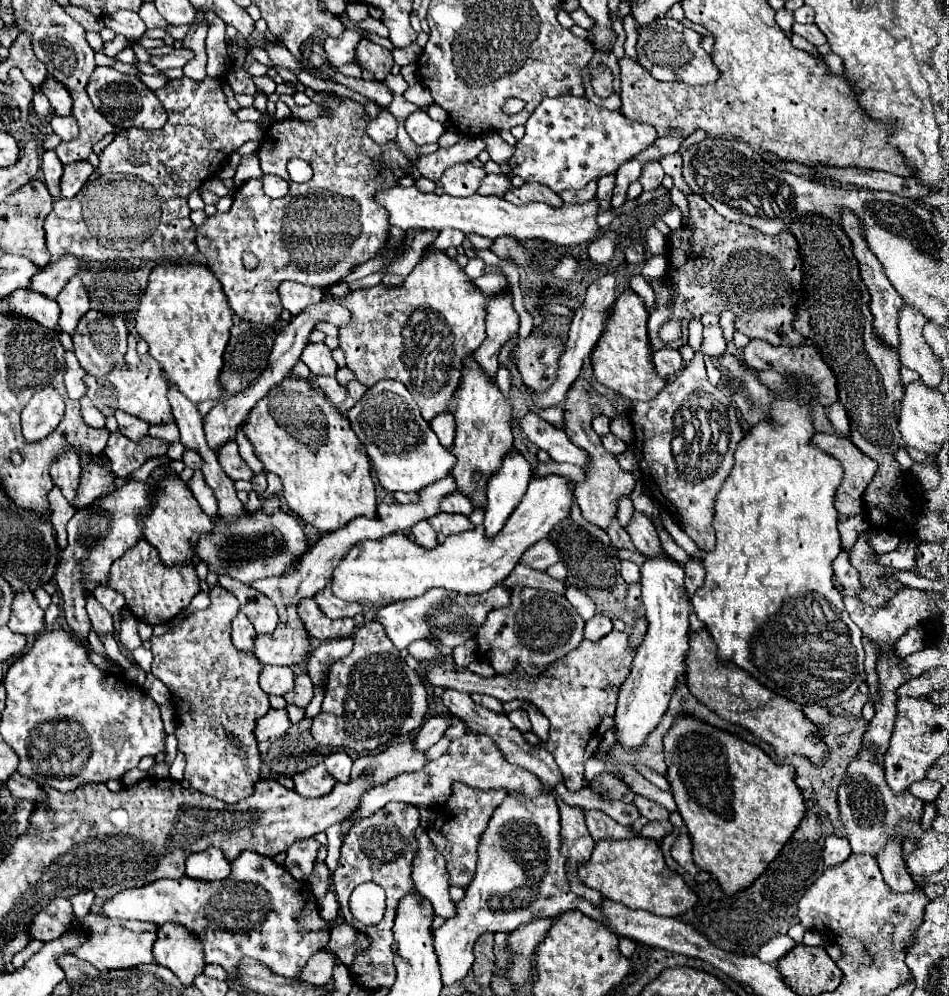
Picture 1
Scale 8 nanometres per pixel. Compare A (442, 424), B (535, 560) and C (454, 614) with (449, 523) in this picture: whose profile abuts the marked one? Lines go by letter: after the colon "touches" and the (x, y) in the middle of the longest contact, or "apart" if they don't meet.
A: apart
B: apart
C: apart

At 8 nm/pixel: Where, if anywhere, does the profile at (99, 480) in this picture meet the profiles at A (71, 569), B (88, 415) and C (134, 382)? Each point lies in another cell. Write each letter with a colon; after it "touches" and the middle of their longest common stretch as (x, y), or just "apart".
A: touches (95, 500)
B: apart
C: apart

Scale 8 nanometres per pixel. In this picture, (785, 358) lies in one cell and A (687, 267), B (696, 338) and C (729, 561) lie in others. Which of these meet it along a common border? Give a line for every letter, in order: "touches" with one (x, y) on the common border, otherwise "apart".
A: touches (777, 344)
B: apart
C: touches (799, 374)

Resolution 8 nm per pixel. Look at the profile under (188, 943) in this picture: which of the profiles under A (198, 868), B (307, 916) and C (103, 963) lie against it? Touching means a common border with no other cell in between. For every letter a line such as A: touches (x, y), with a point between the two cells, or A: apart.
A: apart
B: touches (192, 932)
C: touches (154, 943)

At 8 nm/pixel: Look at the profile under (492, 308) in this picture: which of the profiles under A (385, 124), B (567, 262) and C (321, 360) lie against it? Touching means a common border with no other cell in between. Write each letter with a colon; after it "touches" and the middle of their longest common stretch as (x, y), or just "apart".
A: apart
B: apart
C: apart

